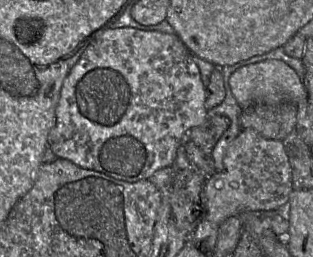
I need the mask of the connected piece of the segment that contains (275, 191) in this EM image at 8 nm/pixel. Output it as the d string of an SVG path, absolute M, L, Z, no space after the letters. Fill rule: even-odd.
M253 129L241 130L227 148L224 170L215 171L206 181L204 219L220 226L227 218L240 215L245 211L275 210L289 202L289 196L293 190L291 166L283 142L267 139Z

